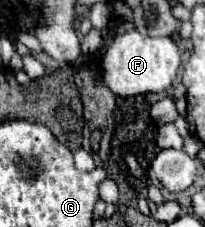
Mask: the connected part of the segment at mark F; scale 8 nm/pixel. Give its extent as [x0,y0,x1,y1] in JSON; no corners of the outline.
[102,30,180,96]

